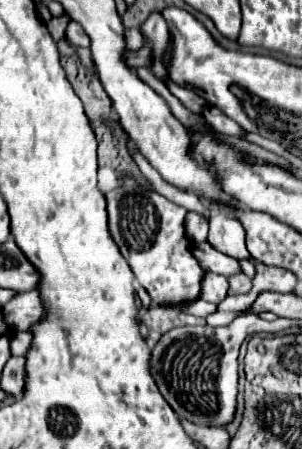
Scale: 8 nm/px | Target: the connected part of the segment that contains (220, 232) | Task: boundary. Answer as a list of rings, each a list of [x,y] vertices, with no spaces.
[[[216,213],[210,217],[208,243],[216,251],[220,251],[228,257],[234,257],[234,259],[250,259],[244,239],[246,239],[246,231],[228,213]]]

